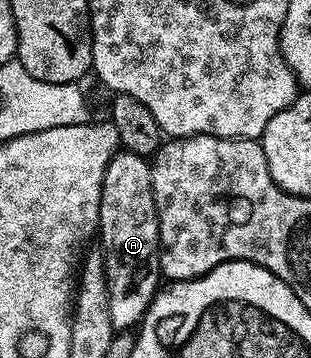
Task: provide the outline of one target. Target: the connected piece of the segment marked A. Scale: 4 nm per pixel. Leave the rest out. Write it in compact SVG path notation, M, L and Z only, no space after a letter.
M119 150L108 162L108 170L104 170L104 182L102 183L102 193L100 194L100 214L98 215L98 231L97 239L102 239L100 251L104 258L104 270L106 271L106 281L108 282L108 314L112 318L112 326L115 333L129 332L137 329L141 325L142 319L146 317L146 312L150 308L150 303L154 301L156 293L159 291L160 269L158 267L158 211L156 210L156 202L154 201L154 191L152 190L152 174L150 169L151 161L145 156L137 156L125 150Z

